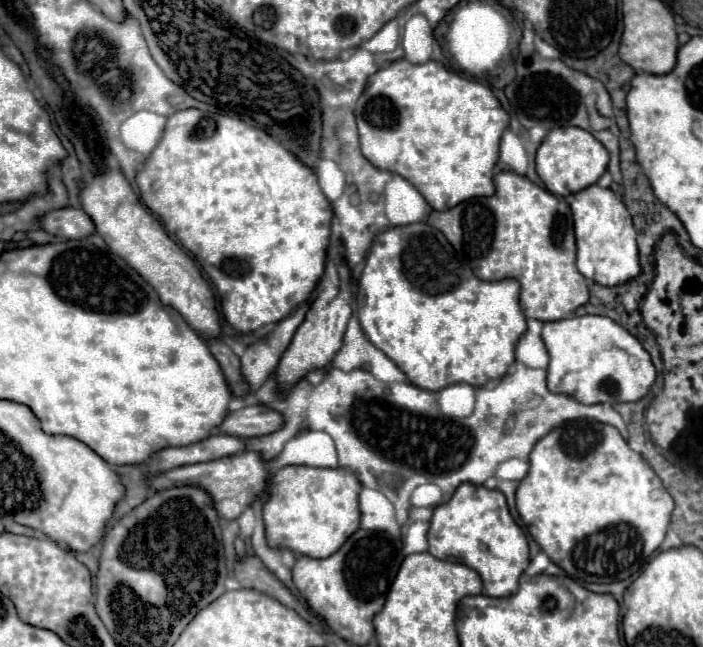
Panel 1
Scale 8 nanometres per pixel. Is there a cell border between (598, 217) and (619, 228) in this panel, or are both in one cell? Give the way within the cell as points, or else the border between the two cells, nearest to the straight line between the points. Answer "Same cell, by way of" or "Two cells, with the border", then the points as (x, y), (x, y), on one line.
Same cell, by way of (606, 227)

